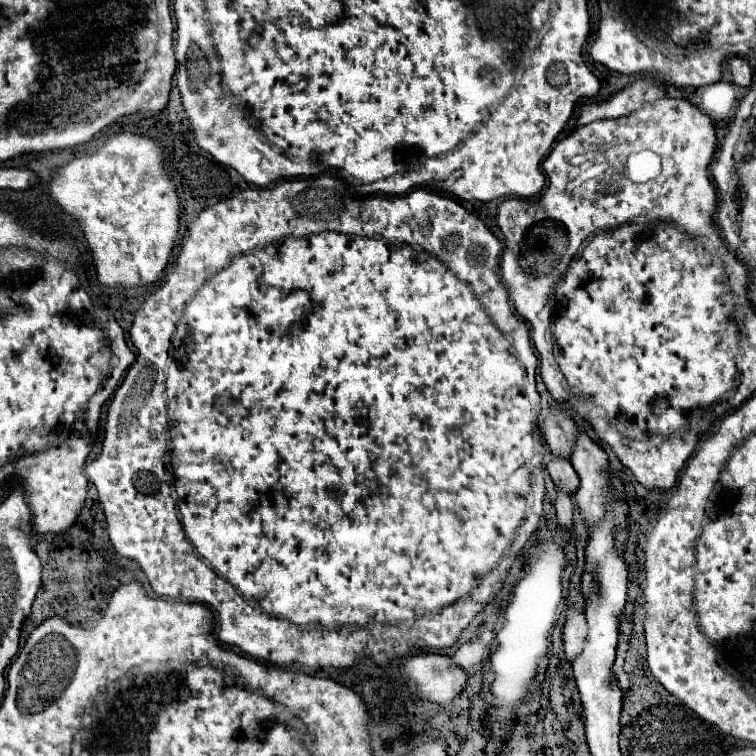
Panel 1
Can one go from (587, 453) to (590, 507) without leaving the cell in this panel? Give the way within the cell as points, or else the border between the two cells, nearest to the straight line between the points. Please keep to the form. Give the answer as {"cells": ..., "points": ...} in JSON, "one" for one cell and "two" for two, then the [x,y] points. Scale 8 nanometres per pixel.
{"cells":"one","points":[[589,507]]}

